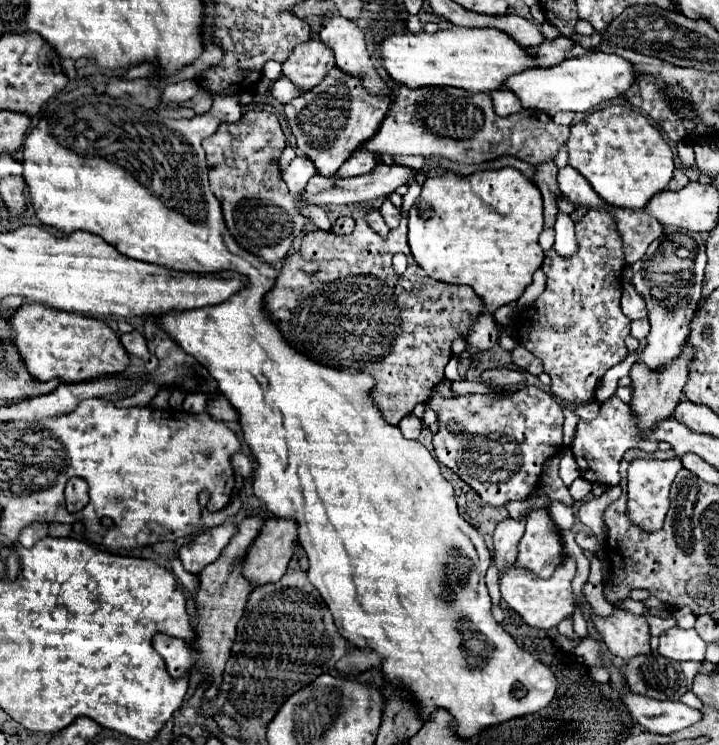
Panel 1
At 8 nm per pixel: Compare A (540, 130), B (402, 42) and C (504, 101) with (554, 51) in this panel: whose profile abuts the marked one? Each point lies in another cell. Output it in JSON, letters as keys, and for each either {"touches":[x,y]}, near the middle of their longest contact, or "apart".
{"A":"apart","B":{"touches":[536,59]},"C":"apart"}

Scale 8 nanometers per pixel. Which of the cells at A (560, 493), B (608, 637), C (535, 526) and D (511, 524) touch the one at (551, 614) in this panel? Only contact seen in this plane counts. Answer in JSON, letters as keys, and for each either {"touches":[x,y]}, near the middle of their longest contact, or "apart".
{"A":"apart","B":"apart","C":{"touches":[538,575]},"D":{"touches":[506,565]}}

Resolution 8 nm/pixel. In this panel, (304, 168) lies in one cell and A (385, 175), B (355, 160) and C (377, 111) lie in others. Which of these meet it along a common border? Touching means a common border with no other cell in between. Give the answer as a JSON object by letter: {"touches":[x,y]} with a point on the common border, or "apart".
{"A":{"touches":[306,184]},"B":"apart","C":{"touches":[310,160]}}

